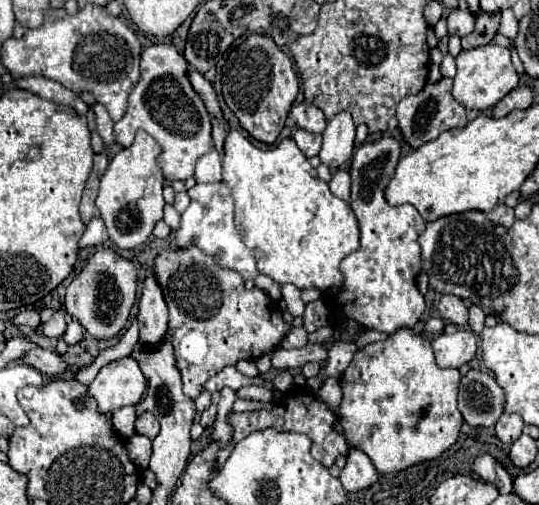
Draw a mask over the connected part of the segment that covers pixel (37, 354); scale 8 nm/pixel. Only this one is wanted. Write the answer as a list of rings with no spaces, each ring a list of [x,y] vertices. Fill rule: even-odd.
[[[34,346],[30,352],[26,352],[26,356],[20,358],[20,362],[36,368],[38,372],[42,374],[48,374],[48,376],[56,376],[64,370],[64,362],[60,358],[60,354],[56,352],[50,352],[50,350],[44,350],[40,346]]]

